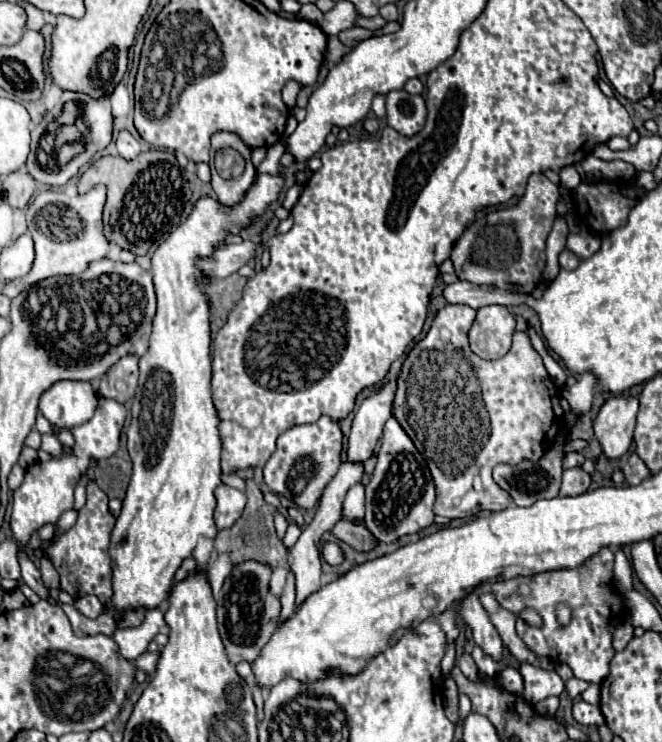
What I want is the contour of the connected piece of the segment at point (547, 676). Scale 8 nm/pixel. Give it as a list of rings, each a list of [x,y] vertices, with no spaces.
[[[522,663],[520,675],[524,681],[522,699],[528,705],[536,705],[538,701],[542,701],[550,695],[560,695],[564,689],[564,681],[556,675],[556,671],[544,671],[530,663]]]

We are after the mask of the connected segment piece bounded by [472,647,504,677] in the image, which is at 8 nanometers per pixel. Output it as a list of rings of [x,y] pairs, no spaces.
[[[474,647],[472,657],[474,657],[478,669],[480,669],[484,675],[488,675],[488,677],[494,677],[494,675],[498,675],[498,673],[504,669],[504,663],[502,663],[502,661],[492,659],[492,657],[486,655],[480,647]]]

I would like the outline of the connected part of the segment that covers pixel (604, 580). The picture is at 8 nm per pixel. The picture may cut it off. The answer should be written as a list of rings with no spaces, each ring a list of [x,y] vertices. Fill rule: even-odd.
[[[602,547],[596,555],[592,555],[592,559],[588,559],[584,565],[576,569],[558,569],[536,573],[532,577],[502,579],[496,581],[490,589],[504,609],[520,613],[524,607],[532,607],[542,615],[544,619],[542,629],[530,627],[522,619],[516,621],[516,633],[530,651],[534,651],[536,655],[546,655],[554,663],[570,665],[576,679],[602,683],[602,679],[608,675],[610,659],[614,657],[612,633],[616,625],[626,617],[624,601],[620,593],[614,589],[612,581],[614,581],[614,551],[610,547]],[[520,585],[530,587],[528,597],[520,593]],[[560,601],[568,603],[568,607],[572,609],[572,619],[566,627],[556,625],[554,609],[556,603]]]

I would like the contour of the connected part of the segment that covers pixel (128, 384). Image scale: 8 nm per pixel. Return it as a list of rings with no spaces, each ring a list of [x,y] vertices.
[[[126,355],[118,363],[110,367],[110,371],[102,377],[98,395],[106,399],[114,399],[118,403],[126,403],[138,387],[138,357]]]

